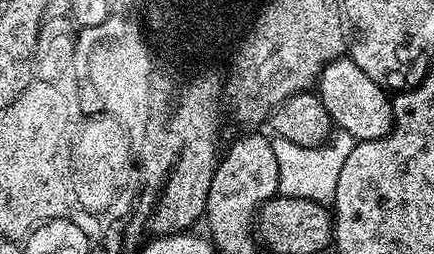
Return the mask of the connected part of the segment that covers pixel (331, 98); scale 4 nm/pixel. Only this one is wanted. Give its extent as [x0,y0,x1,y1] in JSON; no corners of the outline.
[317,59,391,142]

